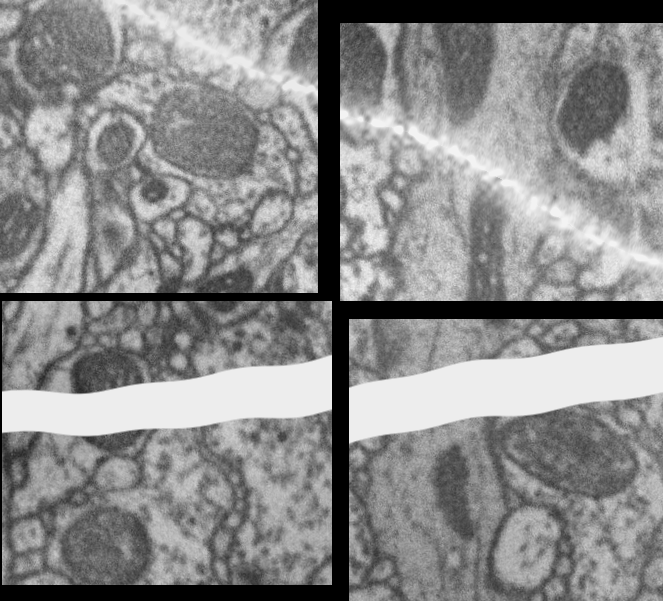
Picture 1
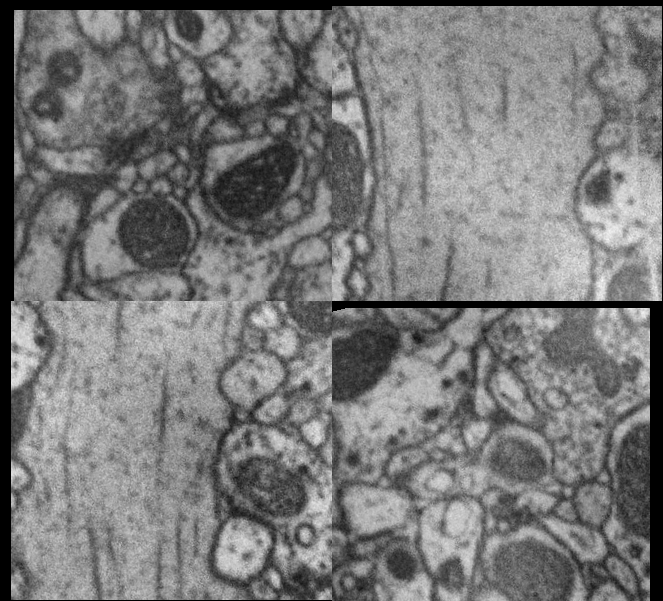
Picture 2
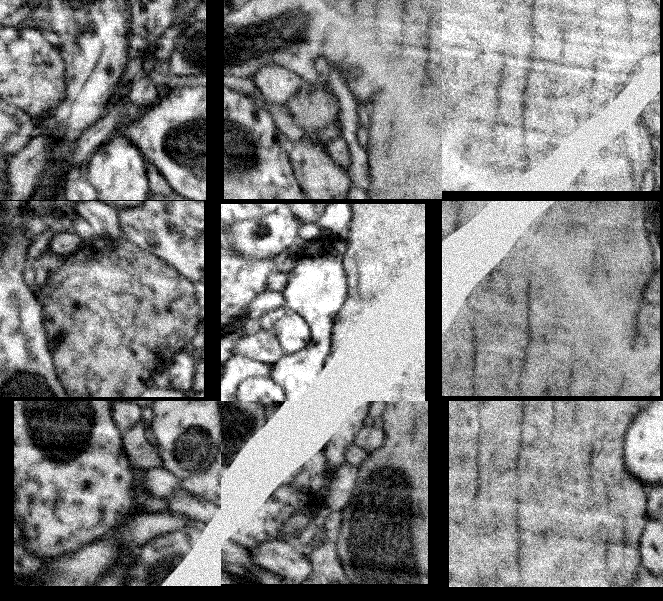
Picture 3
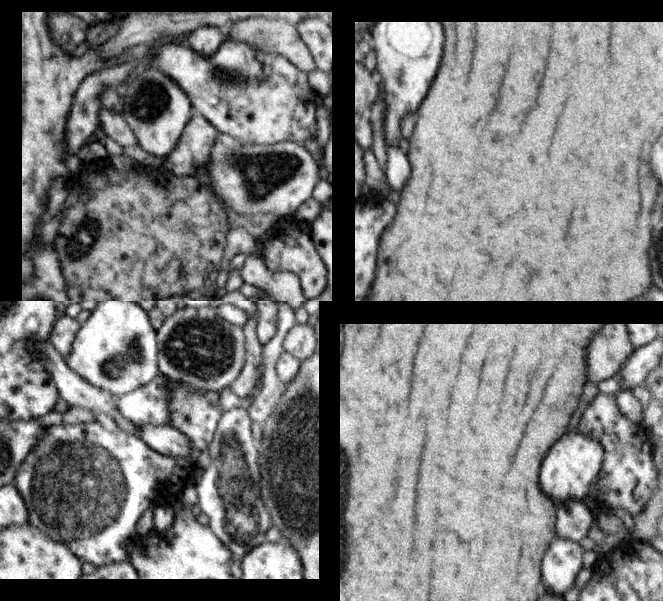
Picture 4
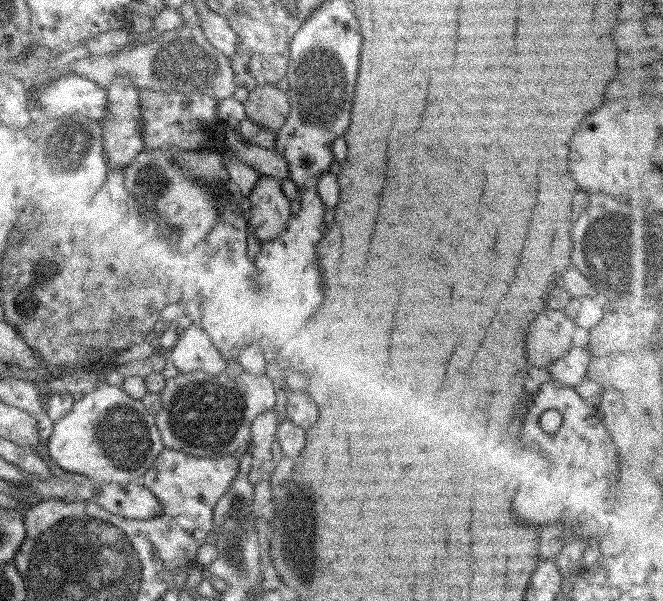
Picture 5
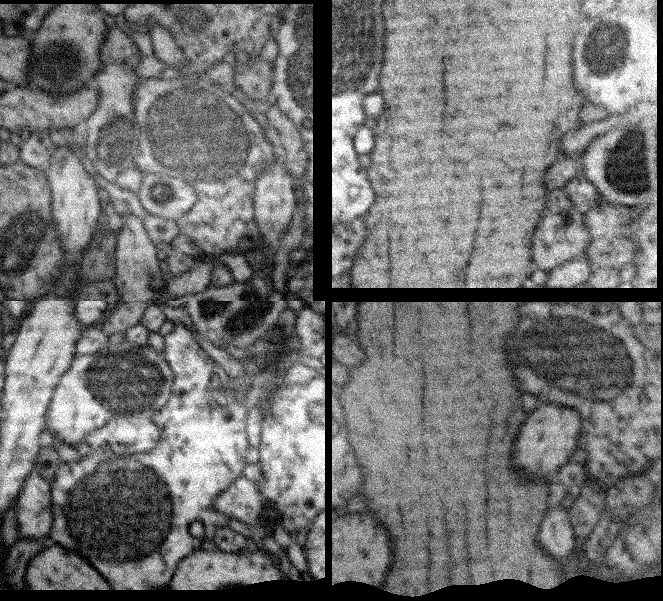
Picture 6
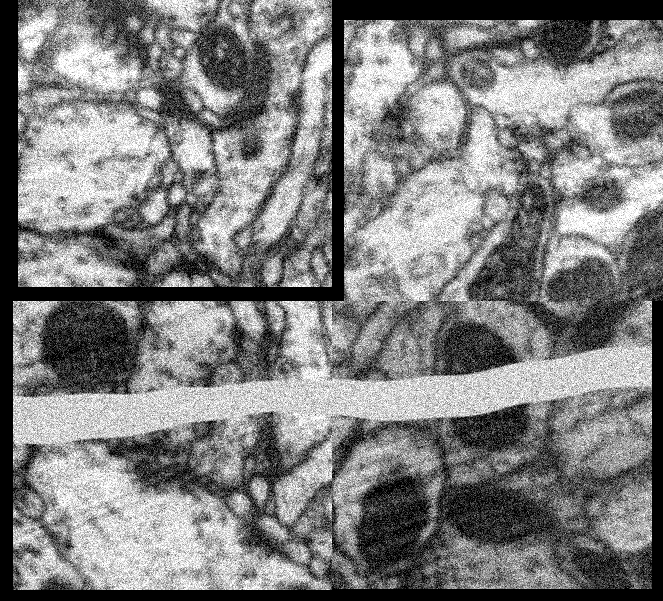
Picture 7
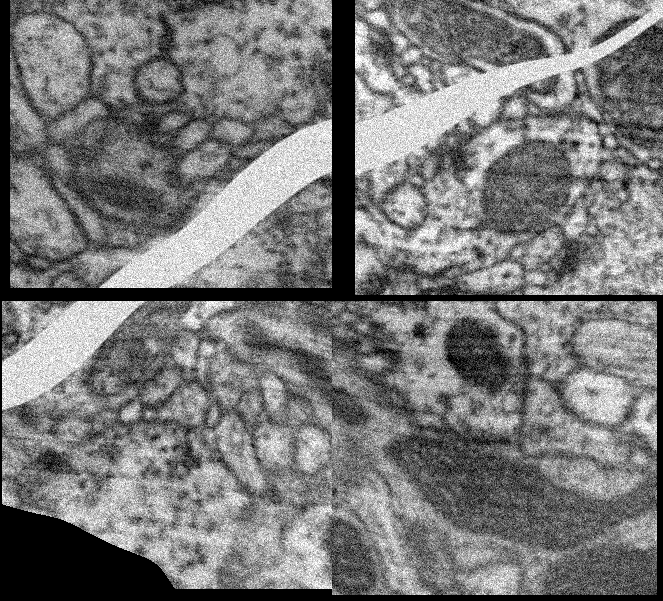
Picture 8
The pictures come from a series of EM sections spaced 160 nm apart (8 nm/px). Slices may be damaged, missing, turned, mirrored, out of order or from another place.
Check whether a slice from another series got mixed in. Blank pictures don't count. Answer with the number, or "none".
7

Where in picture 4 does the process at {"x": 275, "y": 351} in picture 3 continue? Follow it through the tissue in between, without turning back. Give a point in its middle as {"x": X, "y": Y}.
{"x": 285, "y": 287}

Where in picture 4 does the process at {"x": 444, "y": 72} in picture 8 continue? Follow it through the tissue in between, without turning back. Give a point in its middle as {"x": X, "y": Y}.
{"x": 251, "y": 180}

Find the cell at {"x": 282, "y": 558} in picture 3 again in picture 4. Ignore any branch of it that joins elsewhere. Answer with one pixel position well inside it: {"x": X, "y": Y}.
{"x": 164, "y": 440}

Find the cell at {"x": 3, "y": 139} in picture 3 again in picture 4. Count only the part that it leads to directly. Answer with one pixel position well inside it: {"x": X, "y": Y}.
{"x": 69, "y": 31}

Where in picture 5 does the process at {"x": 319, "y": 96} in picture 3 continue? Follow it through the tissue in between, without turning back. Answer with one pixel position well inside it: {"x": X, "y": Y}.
{"x": 269, "y": 108}

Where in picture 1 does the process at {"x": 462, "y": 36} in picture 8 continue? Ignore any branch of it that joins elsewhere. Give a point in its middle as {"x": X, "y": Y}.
{"x": 115, "y": 138}

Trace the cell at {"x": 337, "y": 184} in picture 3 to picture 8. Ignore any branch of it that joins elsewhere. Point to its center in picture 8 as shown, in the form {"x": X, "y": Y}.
{"x": 405, "y": 206}

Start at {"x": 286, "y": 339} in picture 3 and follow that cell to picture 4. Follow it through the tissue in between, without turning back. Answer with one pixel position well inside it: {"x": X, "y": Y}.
{"x": 288, "y": 248}

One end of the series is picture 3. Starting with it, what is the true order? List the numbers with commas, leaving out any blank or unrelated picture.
3, 4, 5, 2, 6, 1, 8

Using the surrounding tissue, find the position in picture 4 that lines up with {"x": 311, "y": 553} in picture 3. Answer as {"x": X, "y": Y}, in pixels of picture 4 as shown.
{"x": 220, "y": 450}

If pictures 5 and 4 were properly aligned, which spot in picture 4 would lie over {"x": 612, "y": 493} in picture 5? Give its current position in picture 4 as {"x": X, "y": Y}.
{"x": 658, "y": 508}

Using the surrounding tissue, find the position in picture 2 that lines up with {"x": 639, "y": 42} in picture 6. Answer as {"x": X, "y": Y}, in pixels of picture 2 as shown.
{"x": 642, "y": 191}

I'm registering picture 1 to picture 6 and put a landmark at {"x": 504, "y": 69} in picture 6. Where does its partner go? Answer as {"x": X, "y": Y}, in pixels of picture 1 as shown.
{"x": 494, "y": 104}

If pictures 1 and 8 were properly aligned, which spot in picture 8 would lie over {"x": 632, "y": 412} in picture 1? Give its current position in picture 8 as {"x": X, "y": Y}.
{"x": 138, "y": 428}

